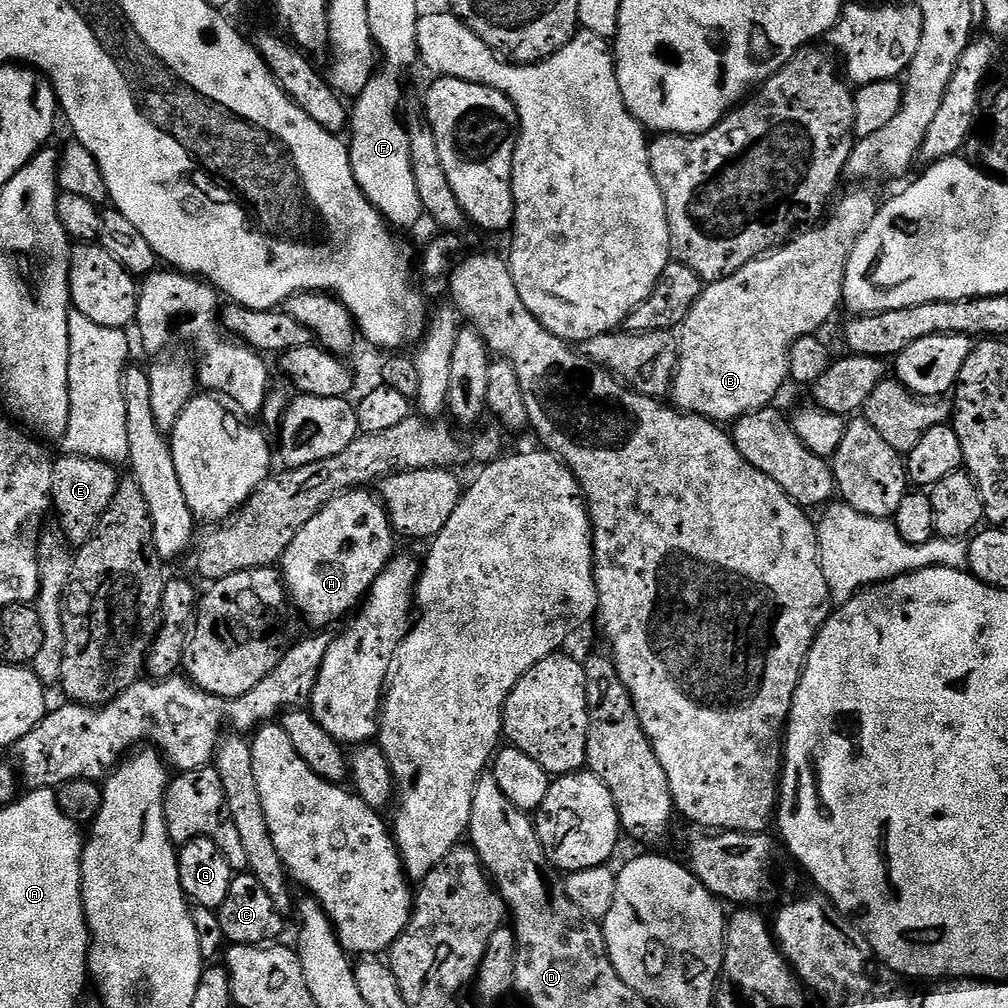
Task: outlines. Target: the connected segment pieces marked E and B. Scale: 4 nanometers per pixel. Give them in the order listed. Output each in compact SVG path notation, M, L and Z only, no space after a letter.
M67 454L61 455L61 457L61 460L57 459L52 466L52 495L50 497L50 504L54 512L56 508L56 516L60 519L60 528L64 531L65 537L63 536L63 539L69 545L79 546L86 543L94 534L102 514L106 514L106 510L118 490L121 477L119 475L116 476L117 469L113 465L107 464L104 460L91 460L85 456L69 456Z
M864 188L850 193L838 204L823 222L801 231L775 250L757 256L742 266L742 270L711 281L705 287L678 329L676 375L672 377L670 400L679 411L717 422L735 422L759 408L769 407L780 387L789 383L788 355L794 342L803 336L819 333L819 328L835 314L836 307L841 307L848 259L858 238L878 211L875 194Z

